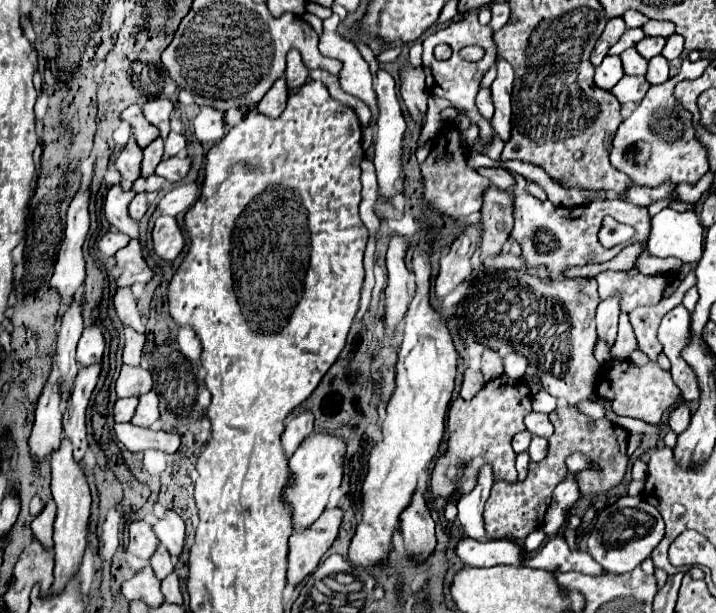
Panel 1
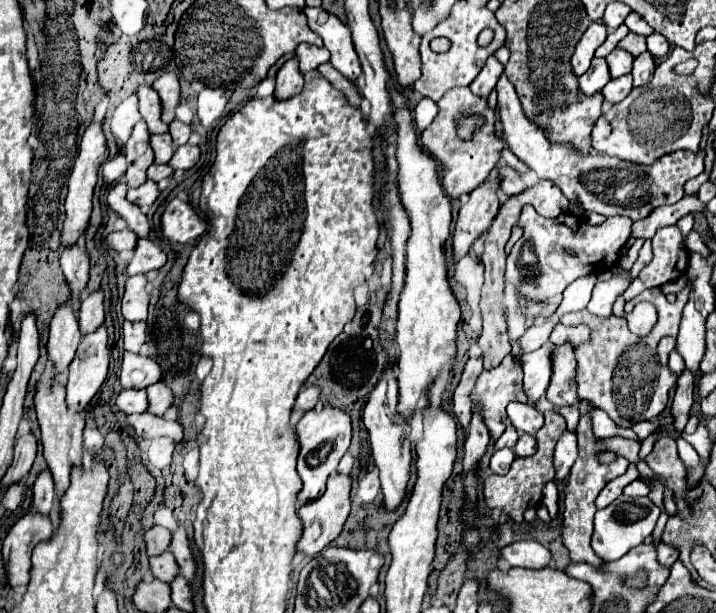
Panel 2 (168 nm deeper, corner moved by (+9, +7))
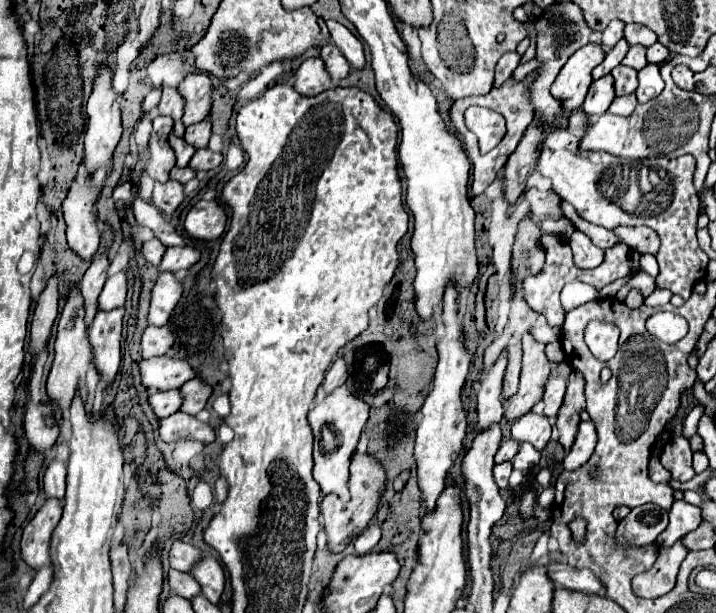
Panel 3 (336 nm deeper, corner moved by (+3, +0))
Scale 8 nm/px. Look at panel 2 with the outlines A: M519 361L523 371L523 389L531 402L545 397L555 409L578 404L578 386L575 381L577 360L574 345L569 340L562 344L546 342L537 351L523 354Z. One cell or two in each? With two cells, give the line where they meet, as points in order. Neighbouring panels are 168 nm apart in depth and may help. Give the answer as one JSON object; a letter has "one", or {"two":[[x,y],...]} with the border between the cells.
{"A":{"two":[[553,344],[550,354],[551,373],[545,389],[545,396]]}}

